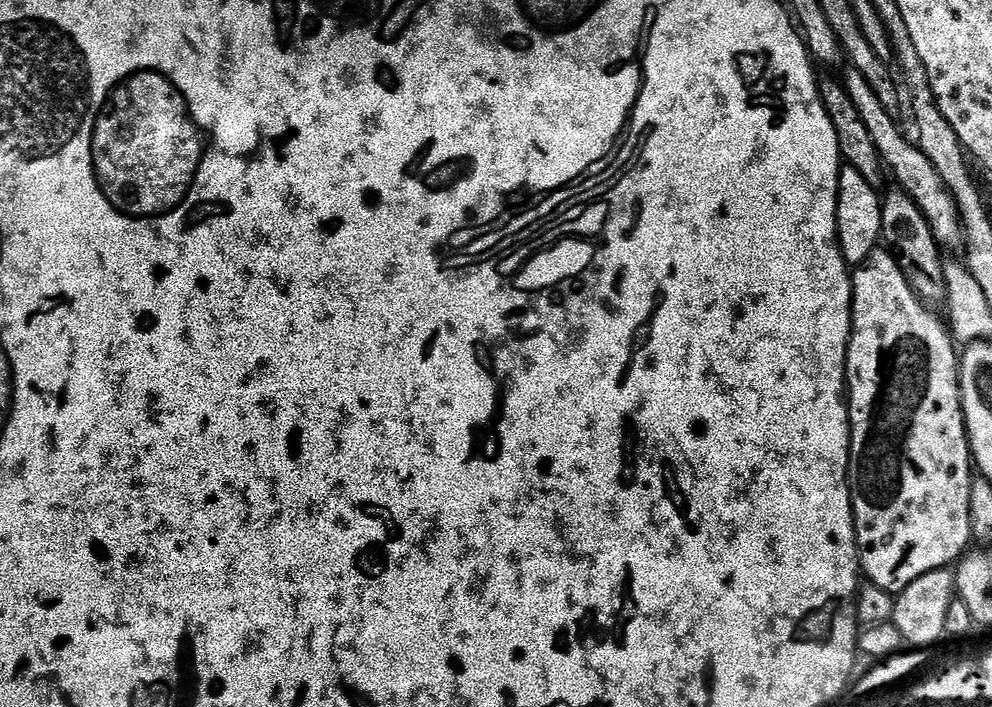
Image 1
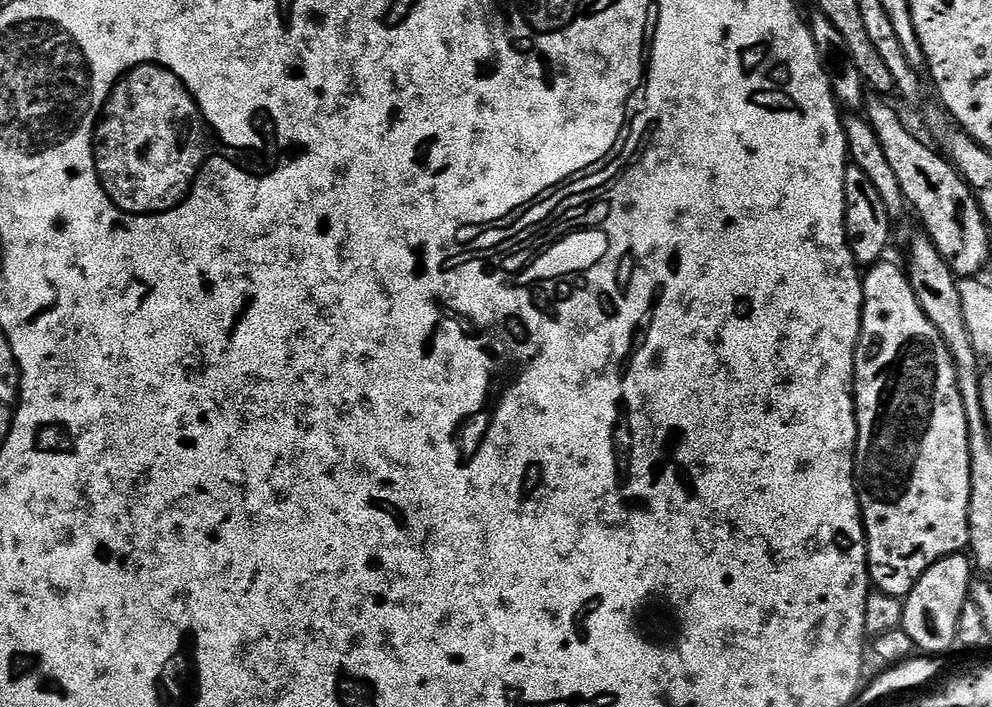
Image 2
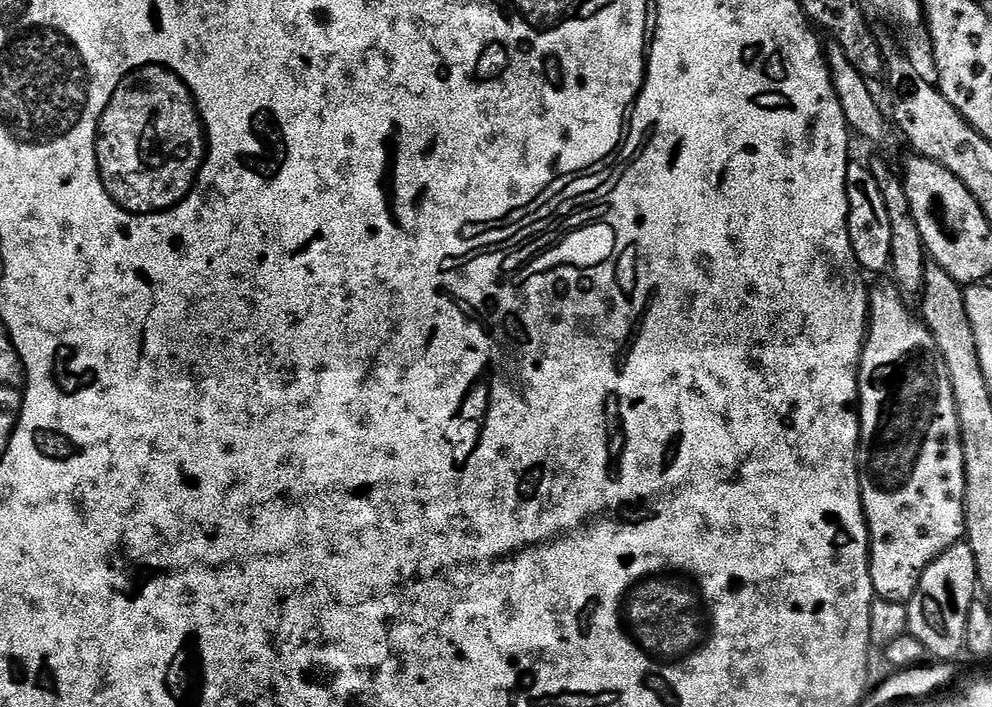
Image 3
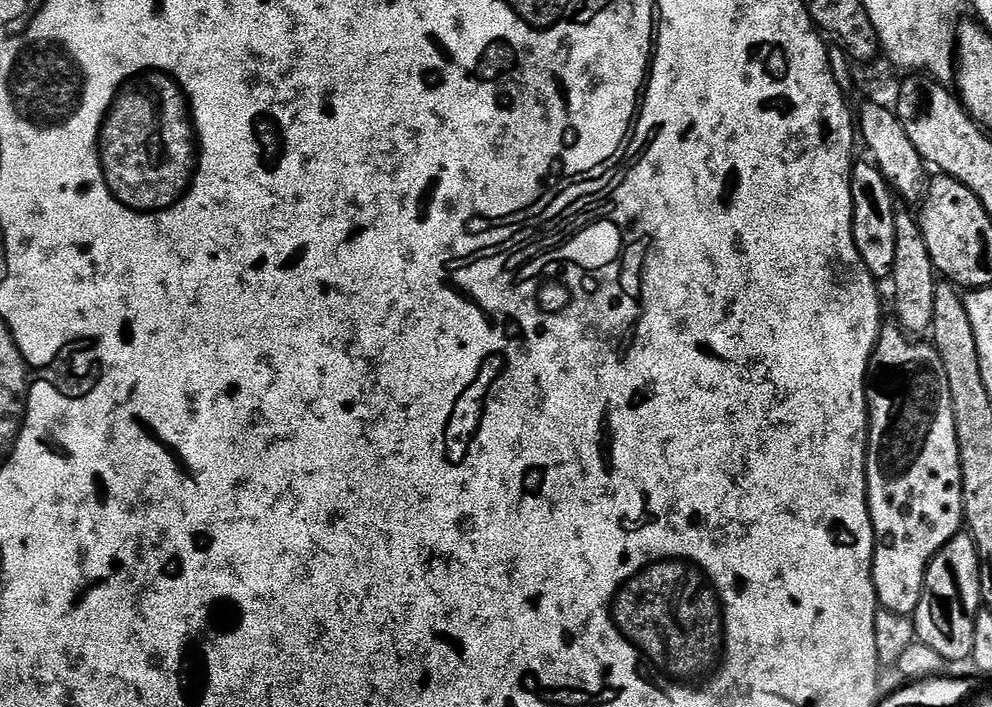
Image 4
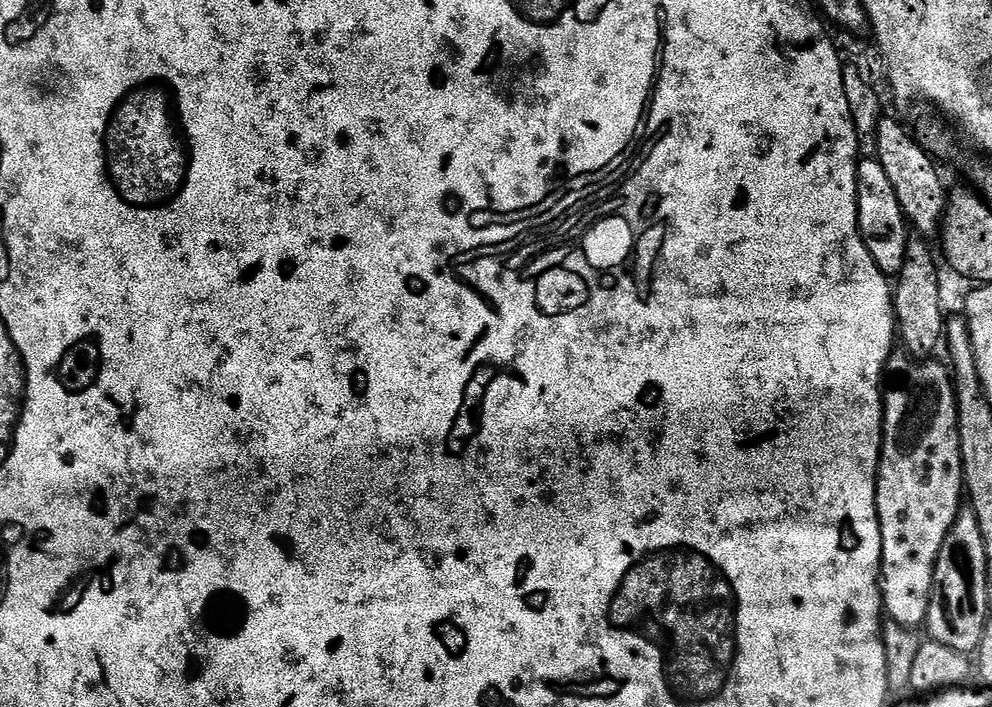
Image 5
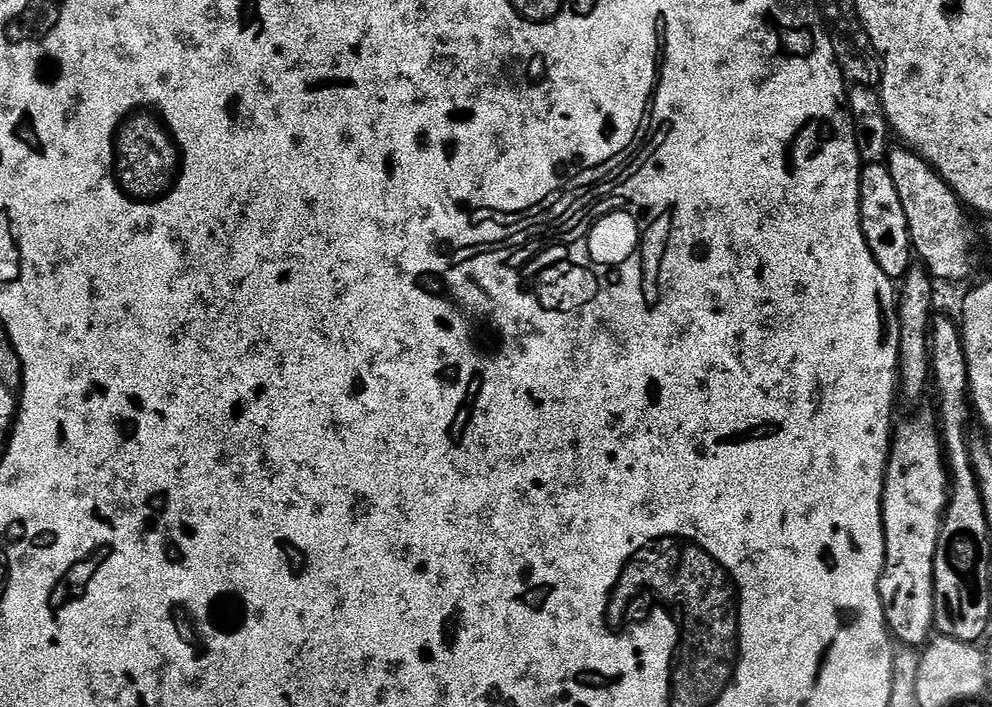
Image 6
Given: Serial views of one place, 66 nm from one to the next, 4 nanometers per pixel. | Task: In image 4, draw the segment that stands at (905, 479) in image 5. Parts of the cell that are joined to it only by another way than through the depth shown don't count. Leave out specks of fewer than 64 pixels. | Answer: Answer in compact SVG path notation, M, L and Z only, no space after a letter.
M885 323L880 330L880 337L872 355L870 369L870 387L868 389L868 453L866 454L866 482L868 483L868 513L874 526L876 549L872 559L872 577L879 607L894 610L894 614L912 616L924 593L924 574L928 563L934 559L955 536L961 535L964 523L964 495L962 494L962 466L958 450L958 434L954 430L954 406L950 402L950 382L946 382L946 370L942 358L938 358L931 343L917 342L909 337L903 328L895 323Z

